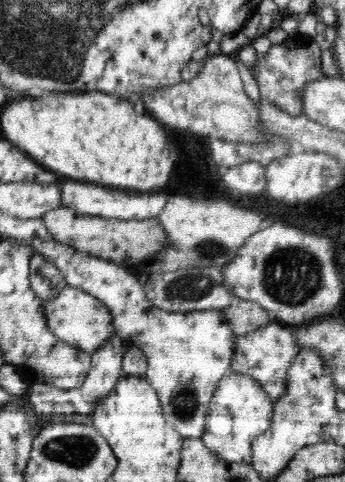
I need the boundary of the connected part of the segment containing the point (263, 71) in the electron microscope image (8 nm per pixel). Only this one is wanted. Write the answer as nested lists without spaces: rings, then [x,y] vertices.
[[[300,32],[291,35],[282,44],[271,45],[265,56],[258,57],[257,65],[251,73],[257,80],[261,101],[275,104],[290,115],[303,114],[302,88],[308,80],[322,79],[321,49],[313,38]]]

